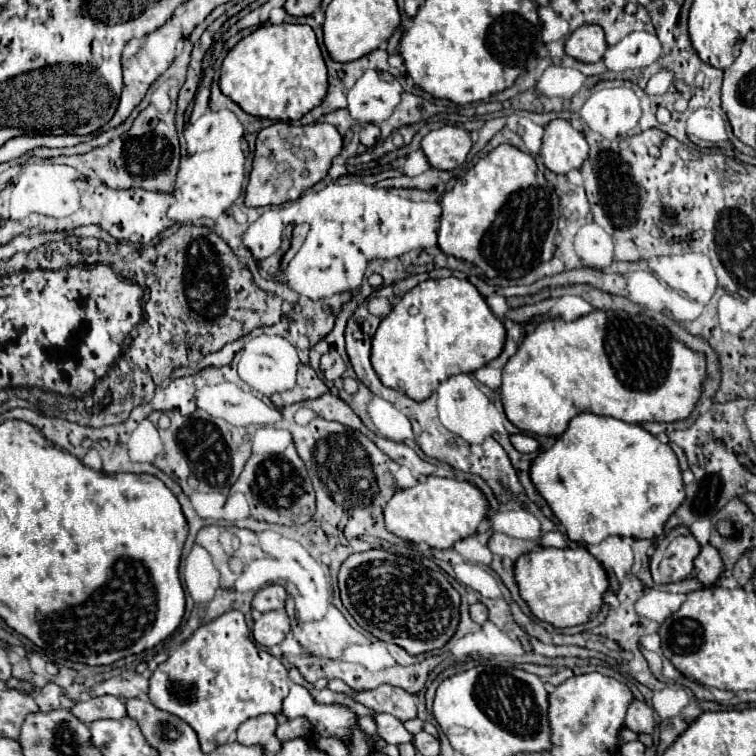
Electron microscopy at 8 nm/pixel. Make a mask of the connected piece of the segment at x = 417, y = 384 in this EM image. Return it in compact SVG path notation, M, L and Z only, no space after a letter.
M428 279L408 291L394 305L392 313L382 319L376 335L372 337L372 367L386 387L402 391L414 401L424 401L446 377L474 373L496 359L504 349L504 335L504 323L492 313L480 291L468 279Z

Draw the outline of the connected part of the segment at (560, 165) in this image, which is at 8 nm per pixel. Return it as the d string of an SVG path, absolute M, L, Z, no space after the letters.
M554 119L544 131L540 155L550 171L568 173L570 169L580 169L588 159L588 143L568 121Z

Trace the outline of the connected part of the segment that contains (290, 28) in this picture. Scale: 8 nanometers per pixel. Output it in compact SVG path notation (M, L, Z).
M264 25L234 45L222 61L220 89L246 113L266 119L300 119L318 107L328 91L326 63L310 25Z

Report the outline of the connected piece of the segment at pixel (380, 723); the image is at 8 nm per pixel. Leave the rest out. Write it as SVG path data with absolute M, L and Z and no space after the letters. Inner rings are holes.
M376 713L374 715L374 723L376 723L376 735L380 735L386 743L410 743L412 735L404 729L402 721L396 719L394 715L388 713Z

